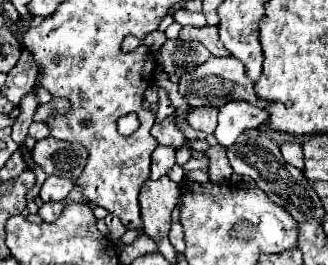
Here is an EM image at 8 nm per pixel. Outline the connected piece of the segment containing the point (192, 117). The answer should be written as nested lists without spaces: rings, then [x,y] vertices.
[[[192,108],[188,114],[188,122],[196,130],[204,130],[206,134],[212,134],[216,130],[216,116],[218,108]]]

